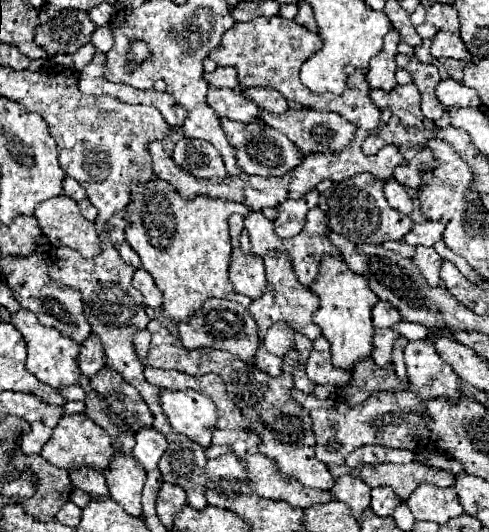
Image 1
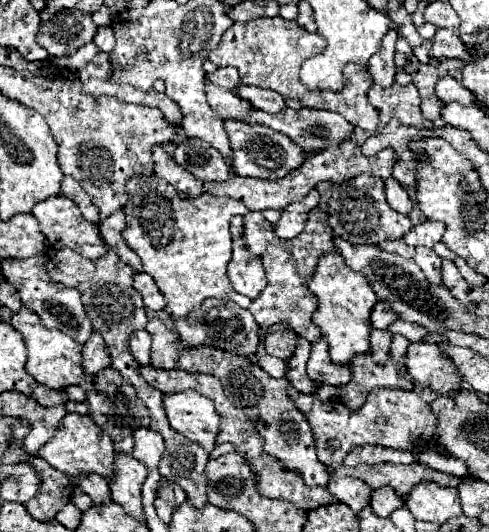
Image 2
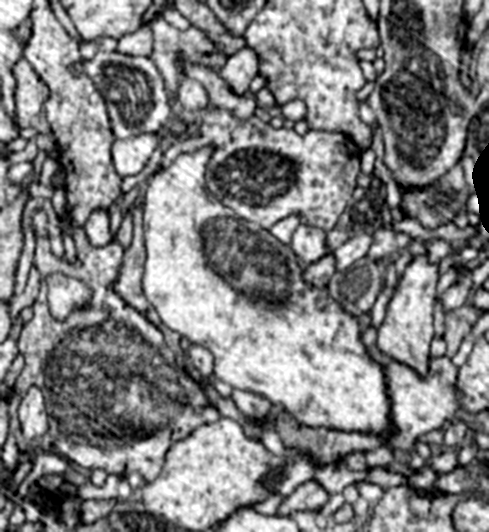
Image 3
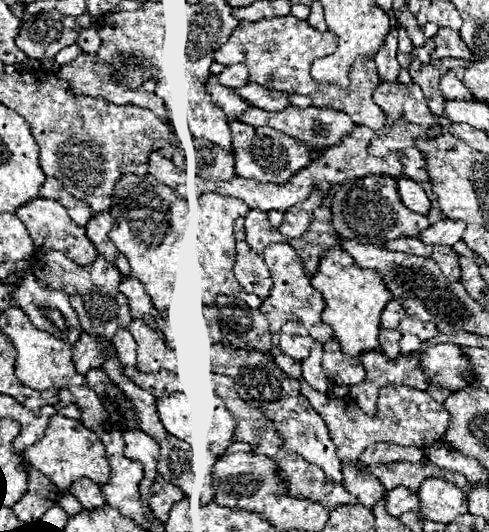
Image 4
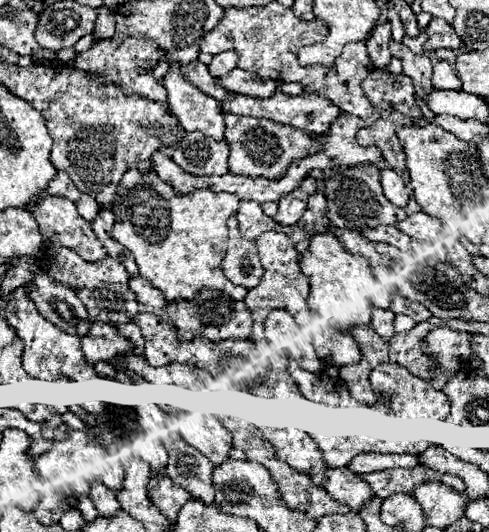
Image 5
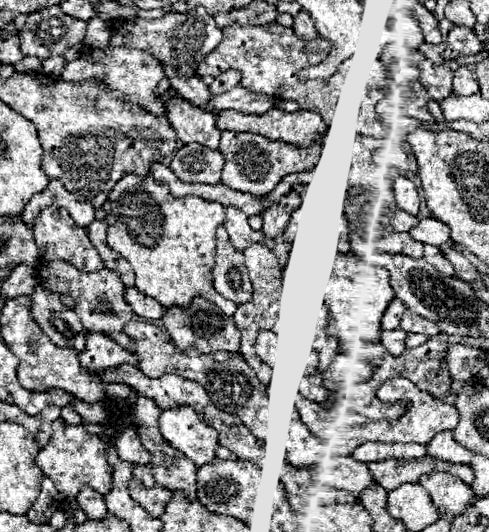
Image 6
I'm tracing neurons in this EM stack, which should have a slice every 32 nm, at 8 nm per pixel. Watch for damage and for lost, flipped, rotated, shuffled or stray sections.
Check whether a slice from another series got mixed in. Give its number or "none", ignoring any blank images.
3

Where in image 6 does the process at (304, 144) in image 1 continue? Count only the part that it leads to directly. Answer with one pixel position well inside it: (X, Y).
(300, 128)

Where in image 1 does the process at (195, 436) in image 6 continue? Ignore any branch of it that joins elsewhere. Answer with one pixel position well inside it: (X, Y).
(189, 413)

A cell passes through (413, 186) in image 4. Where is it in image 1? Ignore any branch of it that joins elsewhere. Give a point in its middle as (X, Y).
(397, 196)

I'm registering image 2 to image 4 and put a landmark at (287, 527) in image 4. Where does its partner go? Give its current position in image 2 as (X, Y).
(269, 529)

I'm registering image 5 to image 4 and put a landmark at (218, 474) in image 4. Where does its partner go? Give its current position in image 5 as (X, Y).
(216, 480)

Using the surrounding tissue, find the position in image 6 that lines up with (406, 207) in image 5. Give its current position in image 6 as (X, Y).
(418, 213)

